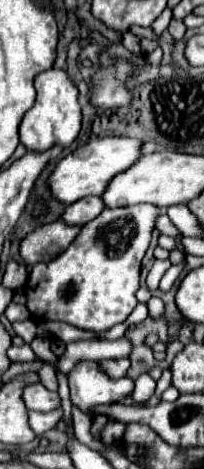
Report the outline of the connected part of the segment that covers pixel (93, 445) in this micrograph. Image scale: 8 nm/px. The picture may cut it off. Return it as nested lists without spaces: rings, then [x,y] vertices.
[[[72,407],[72,419],[74,419],[74,435],[76,435],[76,439],[80,443],[84,443],[90,449],[100,451],[100,453],[106,451],[106,445],[92,435],[92,431],[90,431],[90,417],[86,413],[82,413],[80,409]]]

